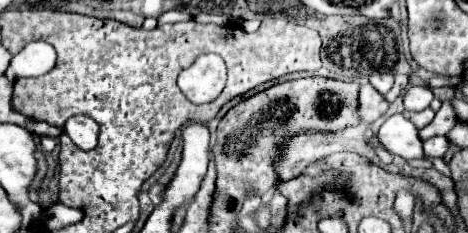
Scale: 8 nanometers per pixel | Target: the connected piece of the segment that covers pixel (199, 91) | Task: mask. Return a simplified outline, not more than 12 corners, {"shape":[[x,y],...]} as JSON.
{"shape":[[199,55],[177,85],[193,103],[213,101],[225,87],[219,55]]}

